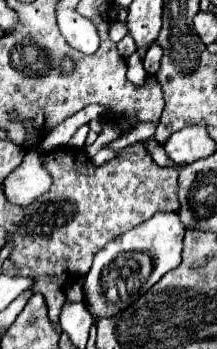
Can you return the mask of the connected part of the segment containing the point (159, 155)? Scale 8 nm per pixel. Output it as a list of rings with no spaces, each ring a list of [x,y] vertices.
[[[148,140],[146,144],[148,144],[148,152],[152,152],[152,158],[154,158],[160,166],[176,166],[176,164],[166,156],[164,148],[160,148],[154,140]]]

